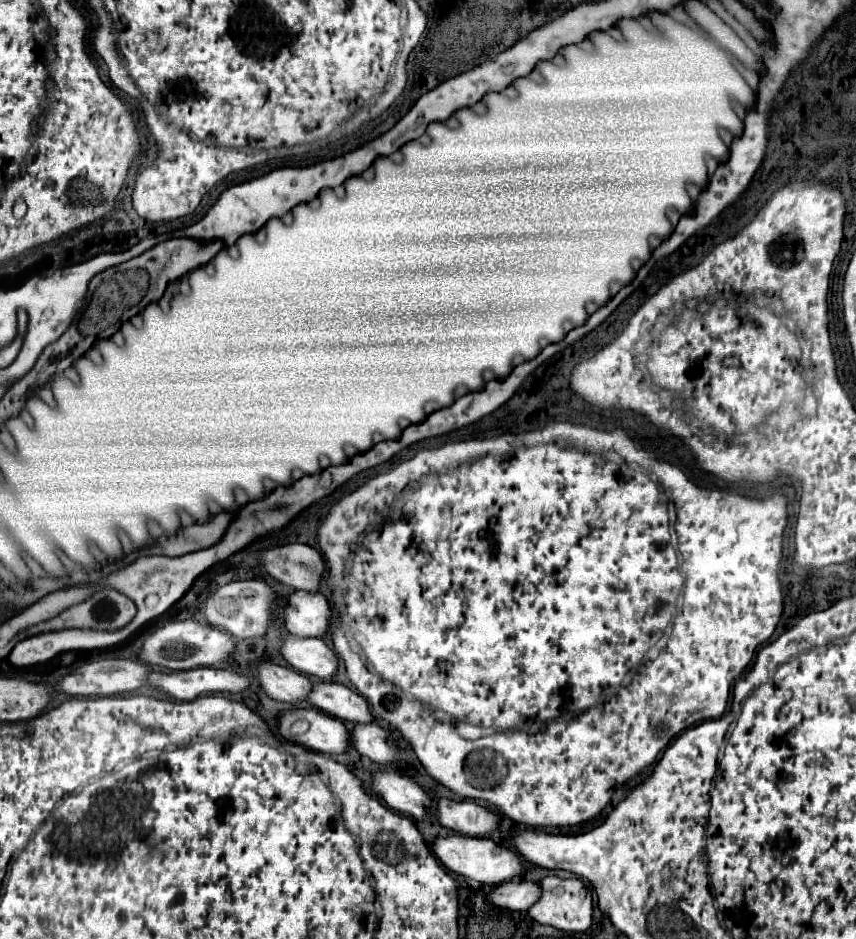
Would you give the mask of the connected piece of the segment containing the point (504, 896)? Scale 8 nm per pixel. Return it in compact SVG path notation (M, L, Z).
M511 879L495 885L489 893L489 903L499 909L525 911L539 899L539 885L525 879Z

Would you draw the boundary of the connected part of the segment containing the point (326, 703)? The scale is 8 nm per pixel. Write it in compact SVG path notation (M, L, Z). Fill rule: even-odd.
M313 681L307 701L323 713L349 723L371 723L367 701L349 687L333 681Z

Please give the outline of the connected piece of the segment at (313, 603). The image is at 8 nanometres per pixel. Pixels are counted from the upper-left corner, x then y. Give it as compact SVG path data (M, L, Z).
M293 591L285 605L285 627L287 631L303 637L321 637L331 619L331 609L323 593L315 591Z

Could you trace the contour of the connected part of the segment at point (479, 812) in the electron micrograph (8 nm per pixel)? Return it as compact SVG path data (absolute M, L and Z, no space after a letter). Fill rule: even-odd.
M439 799L437 801L437 821L463 835L485 835L487 831L497 827L497 815L483 809L473 801L451 801Z

